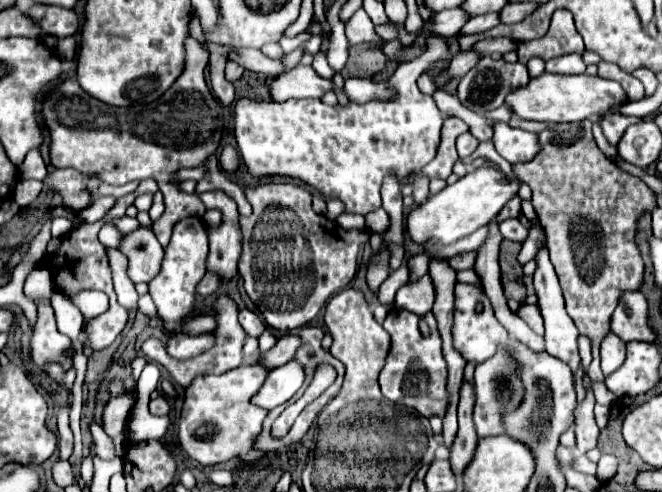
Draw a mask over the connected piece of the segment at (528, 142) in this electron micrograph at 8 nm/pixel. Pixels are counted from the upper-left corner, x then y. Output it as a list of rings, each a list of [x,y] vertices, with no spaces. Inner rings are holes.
[[[493,122],[493,144],[495,150],[511,164],[529,162],[539,152],[537,134],[509,128],[505,122]]]

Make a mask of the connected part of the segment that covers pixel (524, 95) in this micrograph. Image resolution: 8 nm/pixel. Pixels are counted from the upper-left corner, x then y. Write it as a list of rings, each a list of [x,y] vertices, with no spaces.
[[[543,72],[537,78],[531,78],[529,84],[523,88],[513,88],[507,94],[505,104],[511,112],[523,120],[537,120],[537,122],[581,122],[585,118],[593,118],[609,110],[611,106],[625,100],[625,94],[619,84],[613,80],[605,80],[599,76],[563,76],[563,74],[549,74]]]

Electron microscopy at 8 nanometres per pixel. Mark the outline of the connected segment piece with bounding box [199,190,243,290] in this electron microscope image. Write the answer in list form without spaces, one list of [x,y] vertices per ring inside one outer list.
[[[209,190],[209,192],[203,192],[199,198],[203,200],[205,208],[219,208],[219,212],[223,214],[219,226],[207,228],[207,234],[209,234],[207,270],[213,272],[213,274],[217,274],[217,276],[223,280],[223,290],[225,290],[225,286],[227,286],[231,280],[237,278],[237,264],[239,264],[239,258],[241,258],[241,244],[243,244],[237,204],[235,204],[235,200],[233,200],[231,196],[227,196],[223,190]]]

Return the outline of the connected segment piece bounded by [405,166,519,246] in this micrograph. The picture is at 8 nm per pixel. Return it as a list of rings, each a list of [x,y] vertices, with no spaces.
[[[477,168],[469,172],[467,176],[459,178],[455,184],[445,186],[439,194],[429,196],[427,202],[413,208],[405,218],[405,234],[411,242],[423,246],[427,242],[441,242],[443,246],[457,242],[463,236],[469,236],[471,232],[487,226],[503,208],[507,200],[511,200],[517,194],[519,180],[511,178],[507,180],[503,172],[497,172],[493,168]]]

